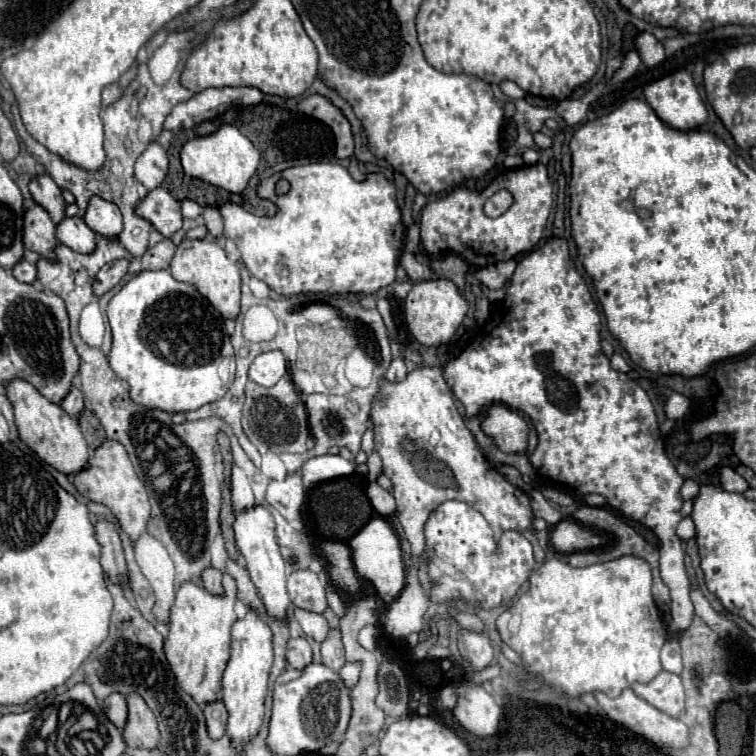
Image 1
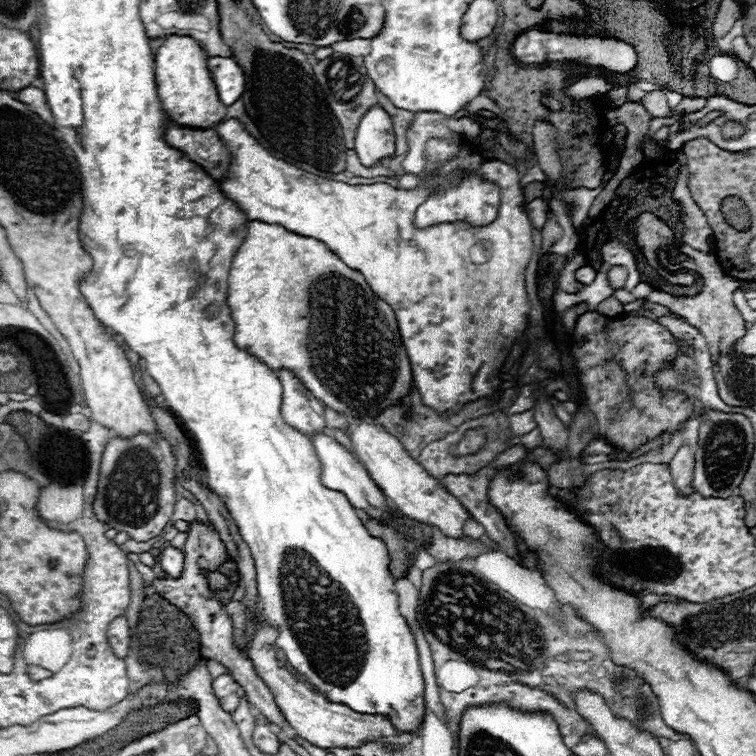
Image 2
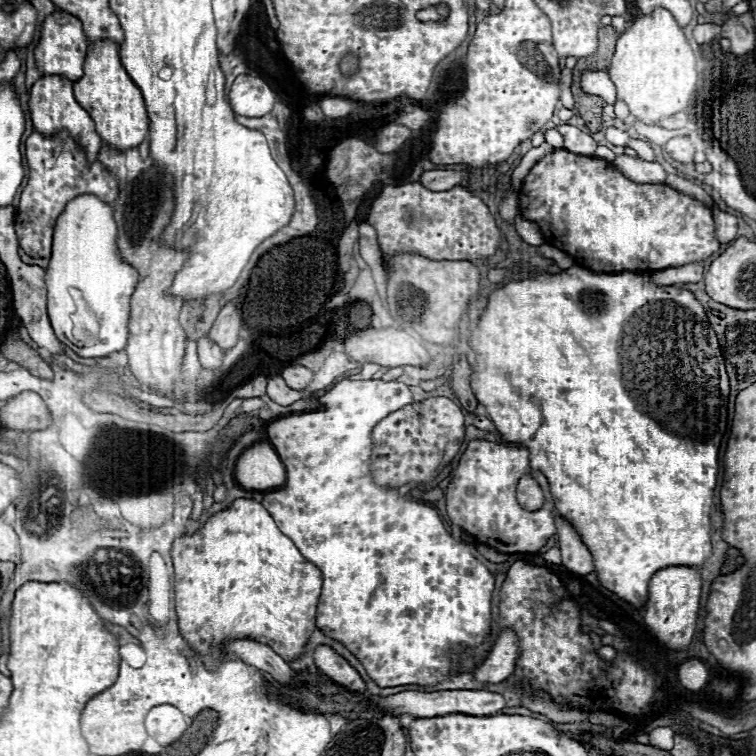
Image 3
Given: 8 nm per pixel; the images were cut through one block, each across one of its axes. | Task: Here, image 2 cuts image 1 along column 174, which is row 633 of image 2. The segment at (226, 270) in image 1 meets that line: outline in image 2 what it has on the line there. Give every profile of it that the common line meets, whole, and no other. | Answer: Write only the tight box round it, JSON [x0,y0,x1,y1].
[246,620,402,748]

